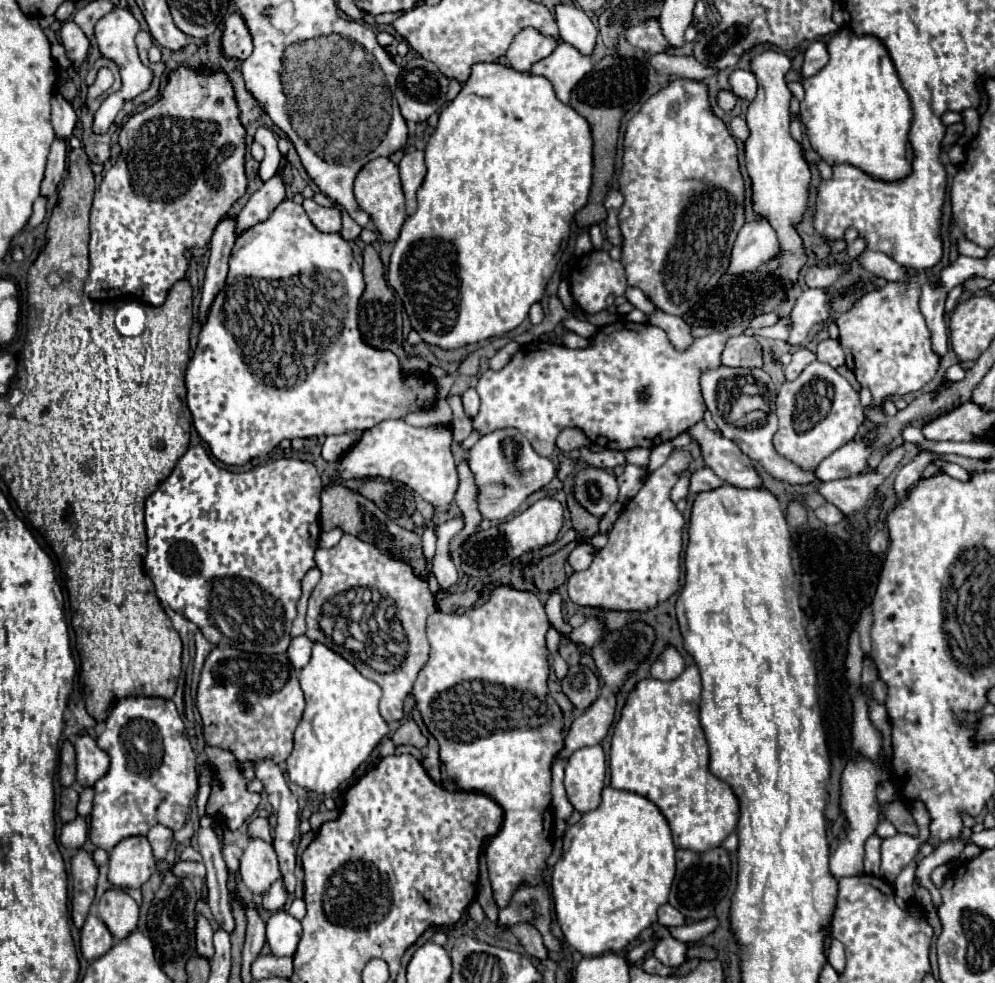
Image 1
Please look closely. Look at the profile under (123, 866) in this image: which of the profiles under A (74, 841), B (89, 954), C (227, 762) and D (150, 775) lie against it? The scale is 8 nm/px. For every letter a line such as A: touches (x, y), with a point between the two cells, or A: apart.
A: apart
B: apart
C: apart
D: touches (124, 839)

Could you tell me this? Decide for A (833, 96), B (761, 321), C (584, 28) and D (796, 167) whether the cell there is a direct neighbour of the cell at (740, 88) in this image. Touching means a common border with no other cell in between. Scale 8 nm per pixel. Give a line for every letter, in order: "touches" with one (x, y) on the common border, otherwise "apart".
A: apart
B: apart
C: apart
D: touches (756, 83)

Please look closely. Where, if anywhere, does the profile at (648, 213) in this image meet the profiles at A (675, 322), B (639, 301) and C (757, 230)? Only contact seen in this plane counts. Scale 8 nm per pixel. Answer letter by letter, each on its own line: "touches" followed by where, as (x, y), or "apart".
A: touches (666, 312)
B: touches (644, 293)
C: touches (732, 247)

